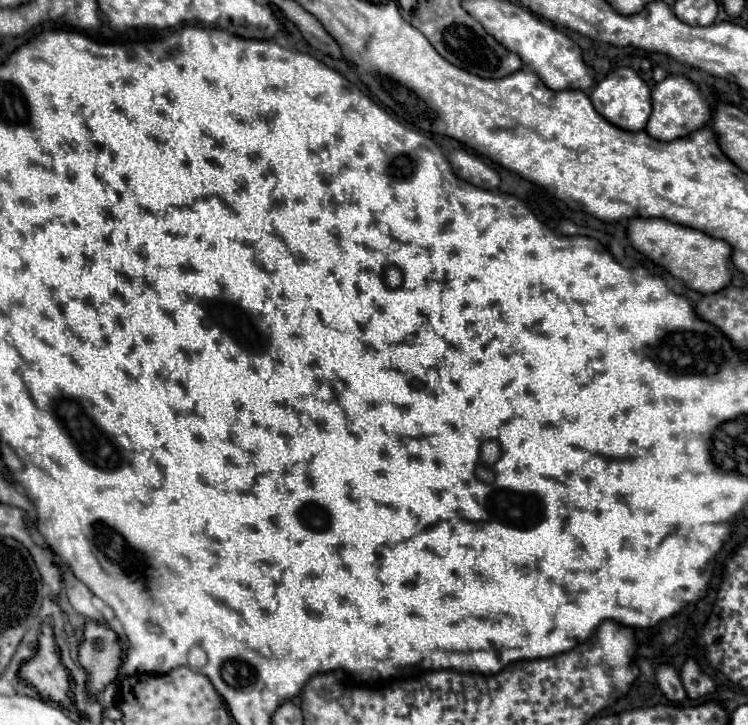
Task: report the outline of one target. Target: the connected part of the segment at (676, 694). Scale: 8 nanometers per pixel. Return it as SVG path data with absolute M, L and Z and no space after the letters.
M668 664L660 666L656 678L658 678L658 686L660 686L662 694L672 704L680 704L686 698L686 692L684 692L684 686L680 682L680 676L678 676L678 672L672 666L668 666Z

